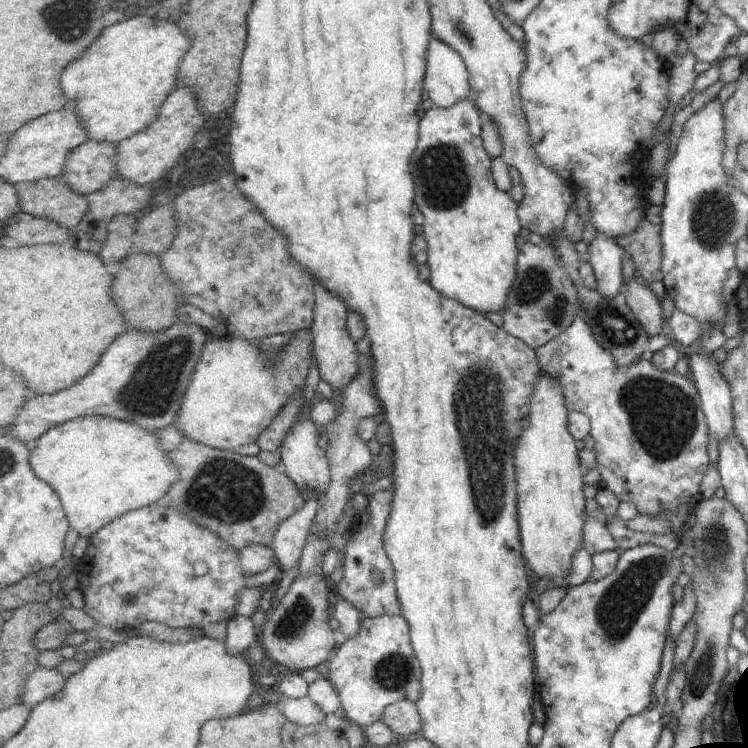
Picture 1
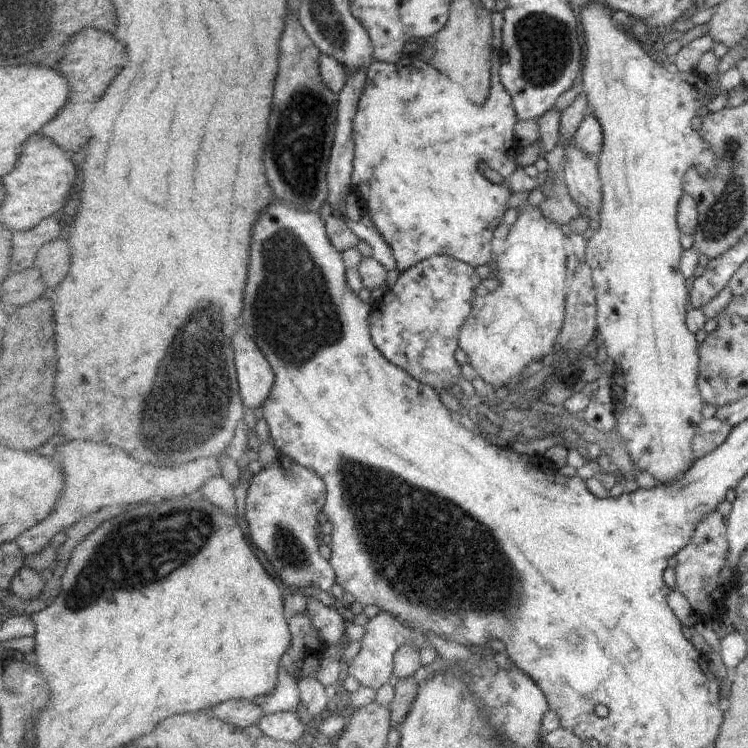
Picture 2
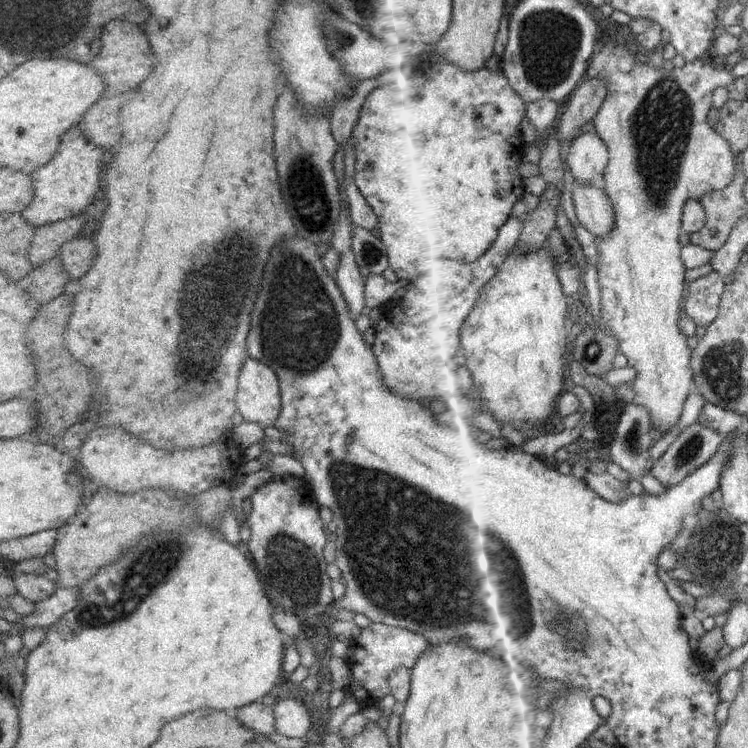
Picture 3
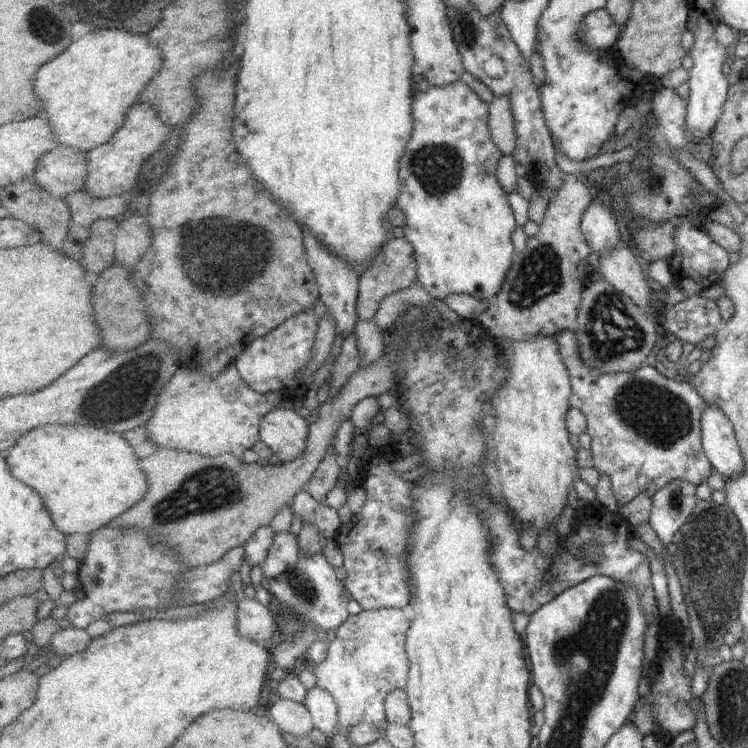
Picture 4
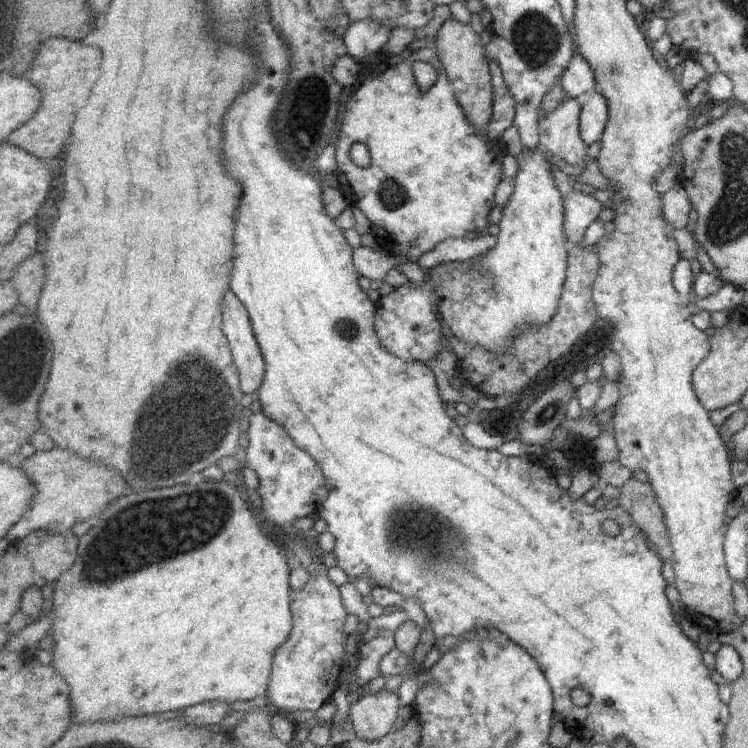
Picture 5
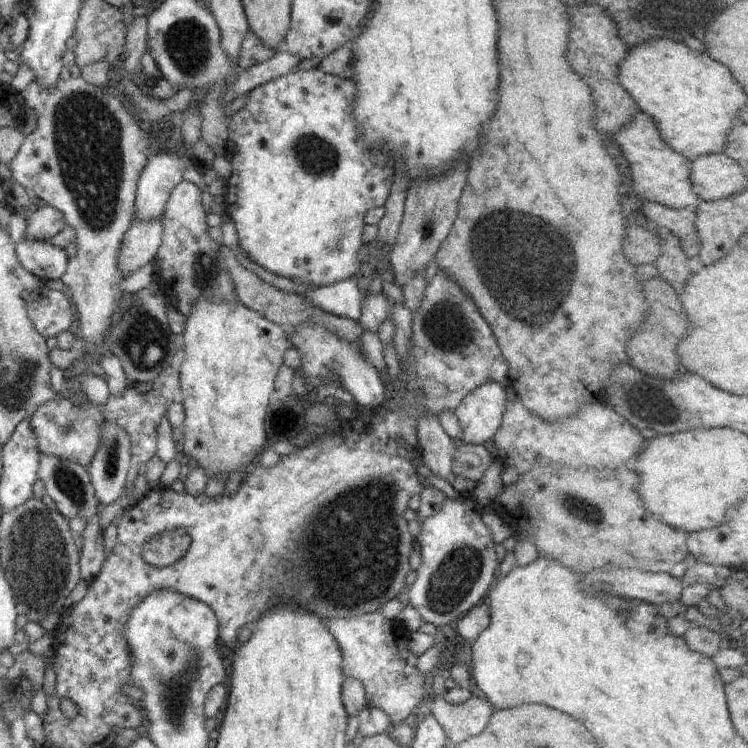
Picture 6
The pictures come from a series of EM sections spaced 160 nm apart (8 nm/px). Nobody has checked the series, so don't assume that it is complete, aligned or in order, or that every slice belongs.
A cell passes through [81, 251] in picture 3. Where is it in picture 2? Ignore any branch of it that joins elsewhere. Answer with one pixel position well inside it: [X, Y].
[55, 259]

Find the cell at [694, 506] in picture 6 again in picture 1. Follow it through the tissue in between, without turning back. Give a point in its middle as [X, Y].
[102, 467]

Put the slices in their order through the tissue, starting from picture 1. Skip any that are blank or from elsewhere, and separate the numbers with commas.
1, 4, 6, 3, 2, 5

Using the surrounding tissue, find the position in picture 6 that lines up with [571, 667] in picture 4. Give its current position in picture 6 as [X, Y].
[176, 667]

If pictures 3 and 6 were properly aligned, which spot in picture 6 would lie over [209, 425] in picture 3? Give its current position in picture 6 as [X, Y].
[539, 421]

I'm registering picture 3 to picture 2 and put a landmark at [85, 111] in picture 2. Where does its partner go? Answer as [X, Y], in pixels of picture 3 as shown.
[86, 115]

